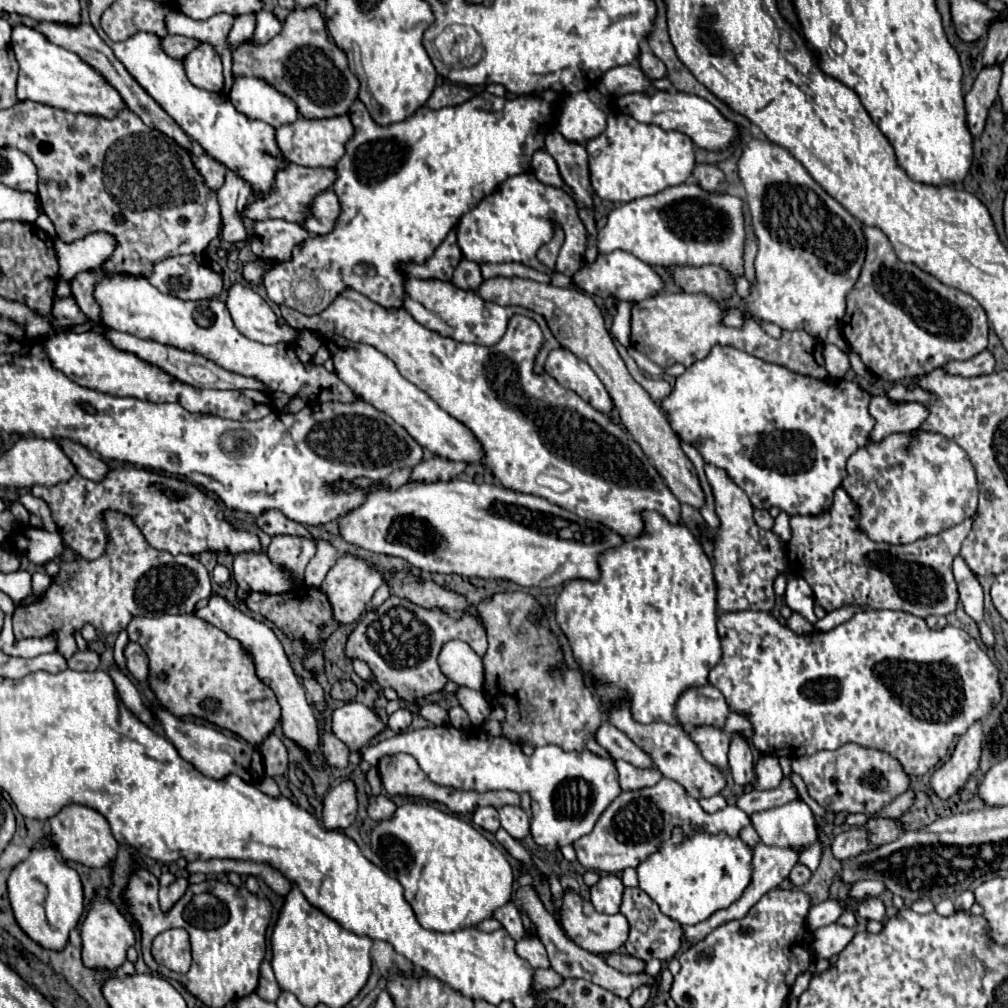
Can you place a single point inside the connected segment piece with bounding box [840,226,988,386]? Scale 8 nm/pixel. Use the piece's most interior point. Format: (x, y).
(903, 323)

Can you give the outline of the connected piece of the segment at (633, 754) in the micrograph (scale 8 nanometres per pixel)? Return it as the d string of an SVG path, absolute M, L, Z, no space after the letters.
M608 720L602 722L602 726L596 732L596 742L610 752L612 758L616 760L626 760L634 764L636 768L654 768L652 758L648 752L638 748L622 730L612 726Z

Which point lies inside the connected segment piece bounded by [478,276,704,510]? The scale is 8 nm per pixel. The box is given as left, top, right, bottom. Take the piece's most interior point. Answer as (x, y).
(574, 319)

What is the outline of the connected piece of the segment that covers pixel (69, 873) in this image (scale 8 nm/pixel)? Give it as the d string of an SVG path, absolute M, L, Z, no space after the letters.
M50 844L46 850L32 850L30 856L12 870L8 878L8 898L20 928L42 948L52 950L60 950L68 944L68 934L78 926L84 912L80 878L76 870L60 860Z

